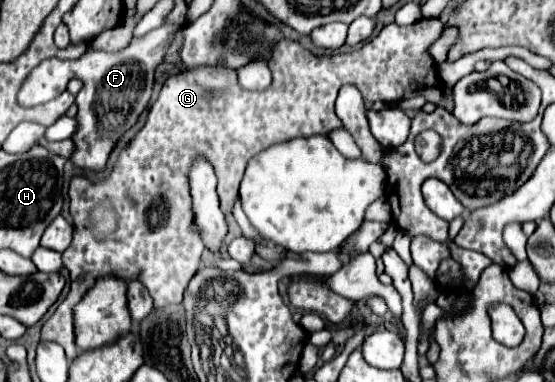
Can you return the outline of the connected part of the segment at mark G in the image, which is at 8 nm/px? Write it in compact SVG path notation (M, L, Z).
M420 19L412 25L398 27L396 23L384 27L378 37L364 43L356 51L332 53L316 57L306 51L298 41L282 39L274 45L270 53L270 69L272 83L268 91L246 91L238 83L238 73L230 67L218 63L216 67L194 67L194 71L180 71L166 79L162 85L160 97L152 105L148 113L148 121L144 129L132 139L130 147L120 155L114 171L100 183L92 183L84 177L74 177L70 183L70 215L74 219L74 239L70 247L62 253L64 267L70 271L70 295L62 305L54 311L54 315L42 327L44 341L56 341L64 347L66 357L72 361L78 355L74 343L74 321L72 307L84 297L84 293L94 285L94 281L106 273L114 273L126 281L138 279L152 295L154 307L166 307L172 303L180 303L188 281L194 277L200 265L202 241L192 231L192 195L190 195L190 179L188 171L194 159L206 159L218 177L218 197L220 209L224 213L232 213L234 201L238 199L238 187L244 175L246 163L262 149L294 139L294 137L312 137L324 135L328 137L332 131L340 129L340 119L334 113L334 101L344 85L354 85L366 103L384 101L396 103L406 97L422 95L424 99L434 103L436 107L444 107L452 113L454 99L446 95L438 83L436 63L430 57L428 49L442 35L440 19Z

